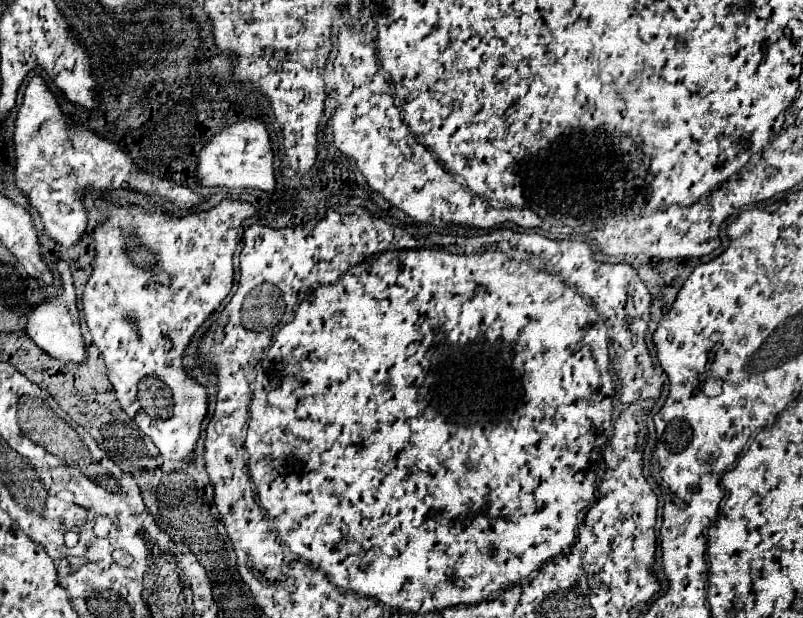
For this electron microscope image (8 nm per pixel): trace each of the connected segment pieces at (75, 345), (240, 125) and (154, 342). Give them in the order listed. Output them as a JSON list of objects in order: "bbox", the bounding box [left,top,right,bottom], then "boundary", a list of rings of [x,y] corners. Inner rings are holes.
[{"bbox":[27,260,87,364],"boundary":[[[63,260],[57,262],[57,268],[63,278],[63,292],[57,298],[51,298],[51,300],[43,302],[41,306],[31,308],[31,312],[27,316],[27,336],[49,356],[53,356],[61,362],[81,364],[87,360],[87,352],[85,352],[85,342],[83,342],[81,326],[79,326],[79,312],[77,312],[77,304],[75,304],[75,286],[71,280],[71,270],[69,270],[67,262],[63,262]]]},{"bbox":[193,118,275,194],"boundary":[[[245,118],[211,136],[197,154],[197,168],[193,176],[201,186],[257,188],[267,194],[273,194],[275,192],[273,150],[265,124],[257,118]]]},{"bbox":[83,198,257,462],"boundary":[[[99,198],[95,204],[99,210],[103,210],[109,216],[109,222],[101,224],[95,230],[95,244],[97,244],[95,268],[93,268],[93,274],[91,274],[91,278],[85,286],[85,294],[83,294],[83,312],[85,312],[89,332],[93,336],[93,342],[97,344],[103,360],[105,360],[109,380],[111,380],[117,400],[119,400],[121,408],[127,412],[127,416],[153,440],[153,444],[159,448],[163,458],[177,460],[177,462],[193,462],[193,450],[197,446],[199,434],[205,435],[206,427],[213,417],[217,395],[216,378],[205,374],[198,361],[197,342],[199,343],[203,334],[215,322],[237,290],[240,278],[239,256],[244,244],[243,239],[240,239],[235,250],[237,230],[239,230],[239,226],[246,228],[254,224],[253,218],[255,217],[249,218],[249,216],[253,216],[257,210],[247,202],[223,200],[211,212],[173,218],[163,212],[147,214],[137,206],[119,208],[103,198]],[[129,234],[143,240],[145,246],[149,246],[149,250],[153,250],[159,256],[157,266],[153,266],[151,270],[141,270],[129,260],[127,250],[125,250],[125,240]],[[151,376],[159,378],[159,390],[157,392],[141,392],[137,388],[139,382],[145,378],[151,378]]]}]

